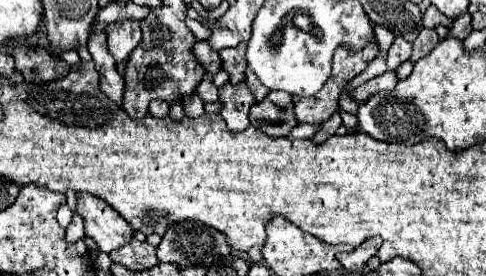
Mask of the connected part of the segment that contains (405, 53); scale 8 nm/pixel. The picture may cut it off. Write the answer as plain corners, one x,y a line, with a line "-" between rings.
397,37
393,45
387,51
387,65
391,71
395,71
401,63
405,63
411,57
411,43
405,41
403,37

